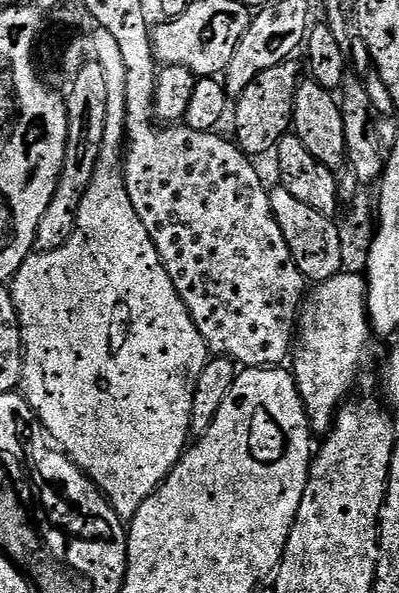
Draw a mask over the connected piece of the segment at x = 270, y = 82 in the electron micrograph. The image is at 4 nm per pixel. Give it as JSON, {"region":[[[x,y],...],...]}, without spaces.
{"region":[[[288,60],[261,72],[261,76],[257,76],[253,84],[249,84],[249,88],[243,90],[237,100],[239,108],[235,112],[234,137],[244,154],[270,155],[280,140],[289,134],[293,126],[295,94],[299,91],[300,81],[298,64],[295,60]]]}

